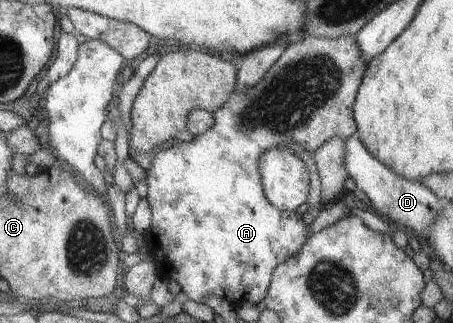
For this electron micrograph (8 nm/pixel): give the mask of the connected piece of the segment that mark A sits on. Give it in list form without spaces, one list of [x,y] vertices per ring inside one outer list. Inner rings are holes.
[[[342,35],[338,38],[332,37],[306,37],[305,39],[293,41],[286,46],[276,62],[264,73],[264,76],[249,89],[239,93],[234,90],[226,99],[226,102],[218,108],[212,109],[213,125],[206,131],[194,135],[191,142],[172,142],[165,145],[162,151],[158,151],[151,160],[151,167],[146,171],[145,183],[147,186],[146,202],[149,204],[151,212],[151,223],[144,232],[146,246],[152,250],[157,274],[164,280],[174,280],[180,285],[181,291],[186,294],[189,300],[201,302],[205,296],[216,295],[224,299],[232,306],[238,306],[243,302],[252,302],[255,304],[263,300],[266,289],[268,288],[273,270],[281,262],[290,258],[297,250],[300,250],[301,244],[306,238],[309,228],[304,226],[301,216],[291,211],[278,210],[274,205],[268,202],[264,196],[261,185],[260,173],[257,169],[257,160],[259,154],[262,154],[268,147],[279,146],[286,147],[285,144],[301,144],[304,150],[307,150],[311,156],[328,137],[339,136],[346,139],[355,132],[355,120],[353,117],[353,102],[355,99],[358,85],[360,84],[365,69],[365,60],[360,54],[359,46],[356,44],[354,35]]]

